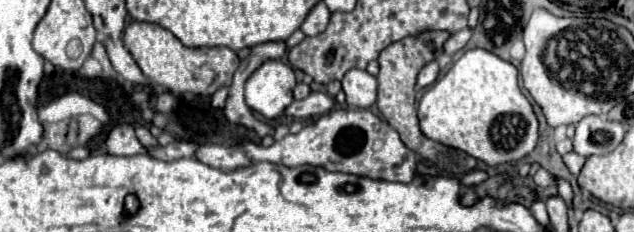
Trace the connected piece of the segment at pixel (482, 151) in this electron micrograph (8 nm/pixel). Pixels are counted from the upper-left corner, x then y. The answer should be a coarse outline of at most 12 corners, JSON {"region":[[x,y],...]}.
{"region":[[465,51],[425,91],[425,137],[487,165],[535,149],[517,69]]}

